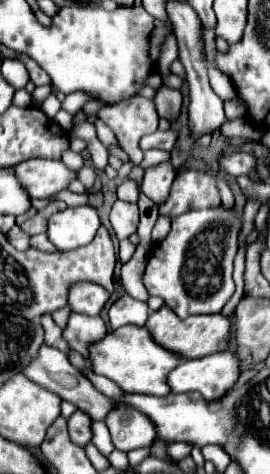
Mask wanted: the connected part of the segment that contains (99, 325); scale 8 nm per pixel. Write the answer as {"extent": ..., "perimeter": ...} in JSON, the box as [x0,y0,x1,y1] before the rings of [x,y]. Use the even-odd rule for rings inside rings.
{"extent":[63,312,107,358],"perimeter":[[[71,312],[67,326],[63,328],[63,338],[75,352],[79,352],[87,358],[89,342],[95,342],[97,338],[105,336],[105,332],[107,332],[107,328],[105,328],[105,322],[101,316],[87,316],[87,314]]]}

